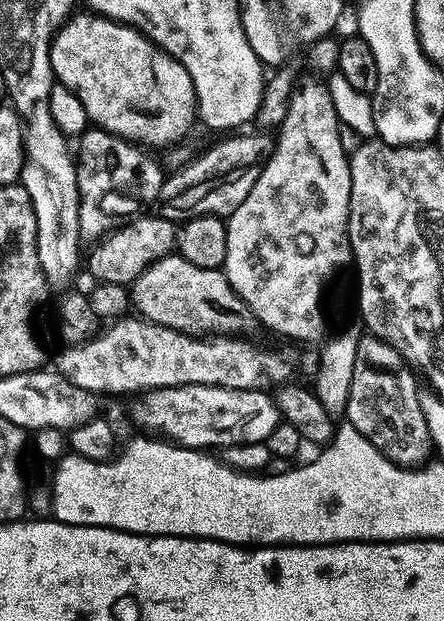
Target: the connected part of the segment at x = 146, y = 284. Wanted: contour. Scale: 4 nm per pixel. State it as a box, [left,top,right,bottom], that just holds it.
[131,255,259,337]

